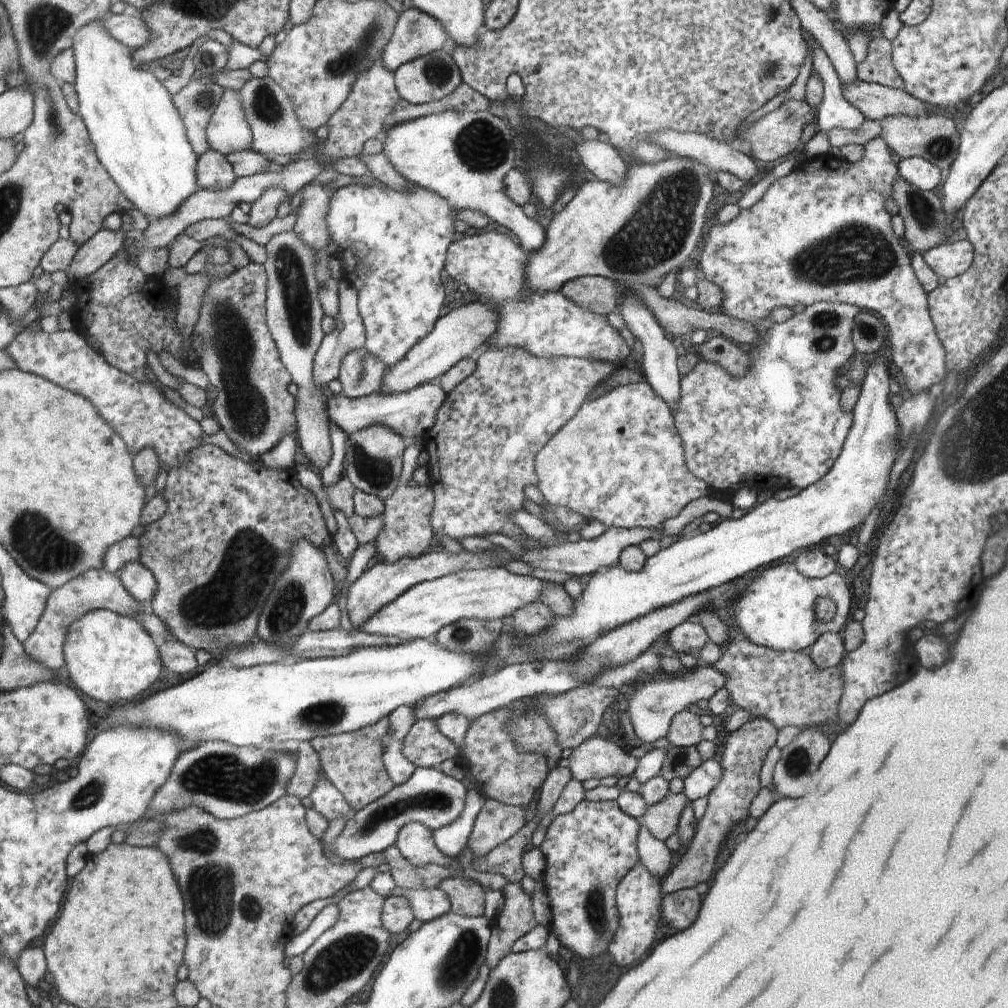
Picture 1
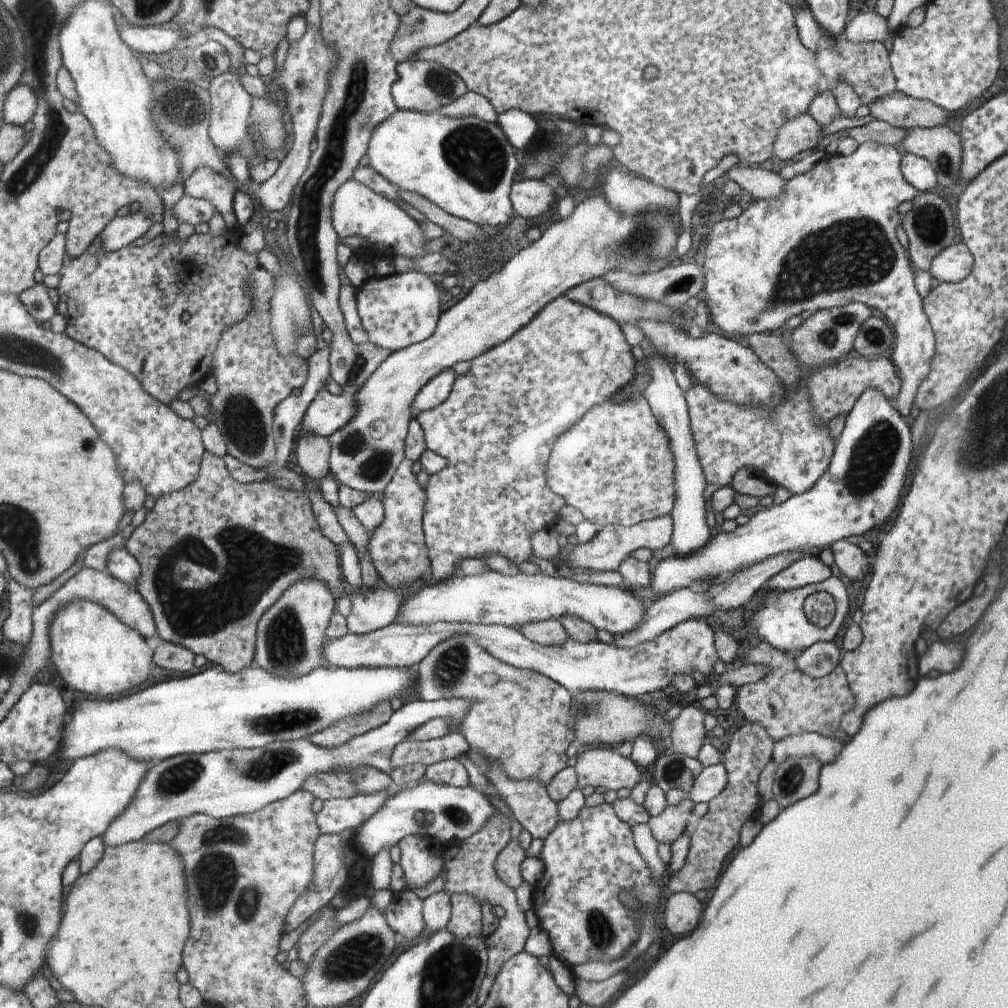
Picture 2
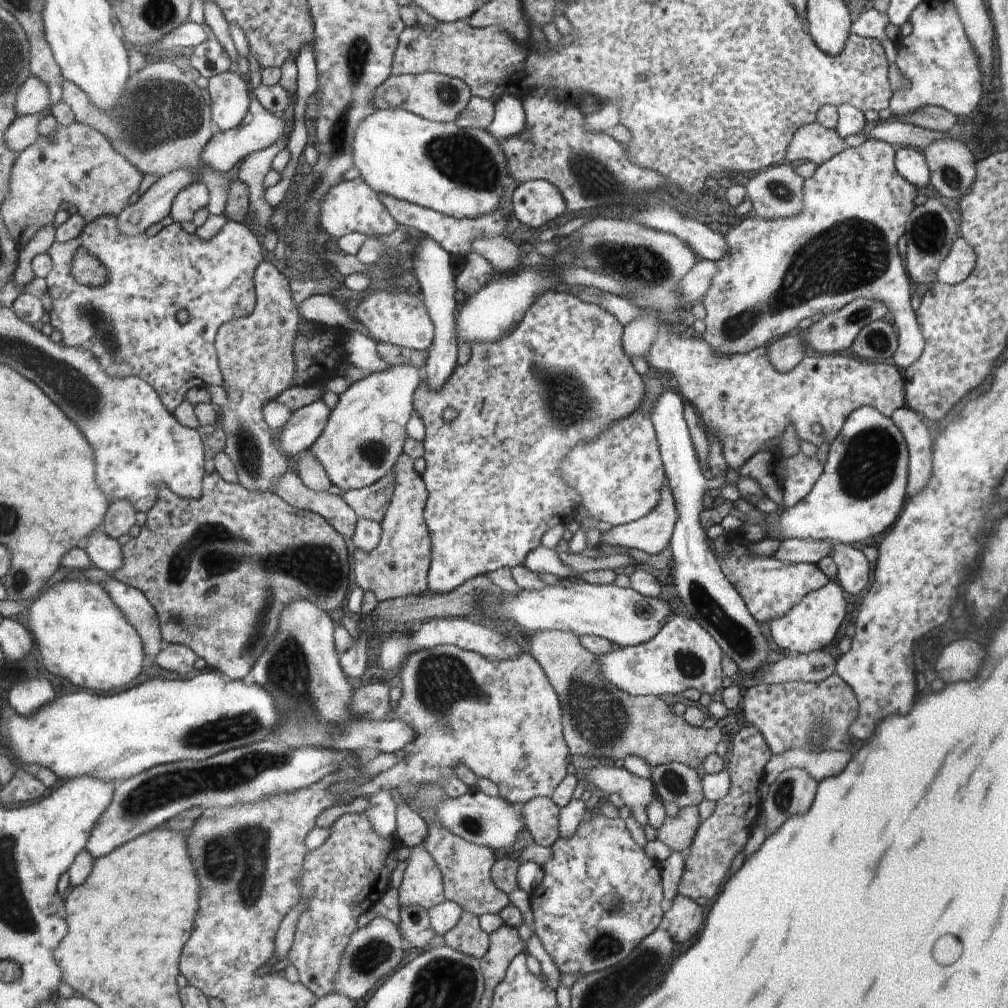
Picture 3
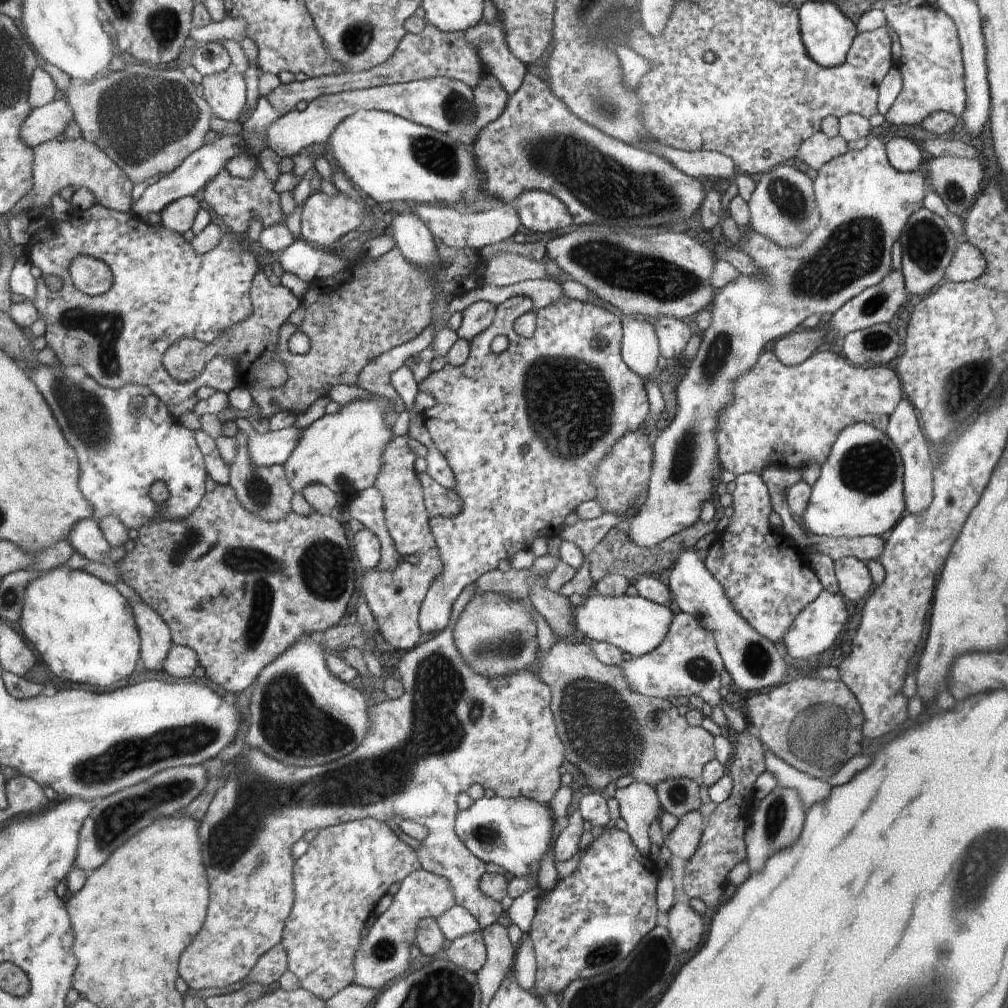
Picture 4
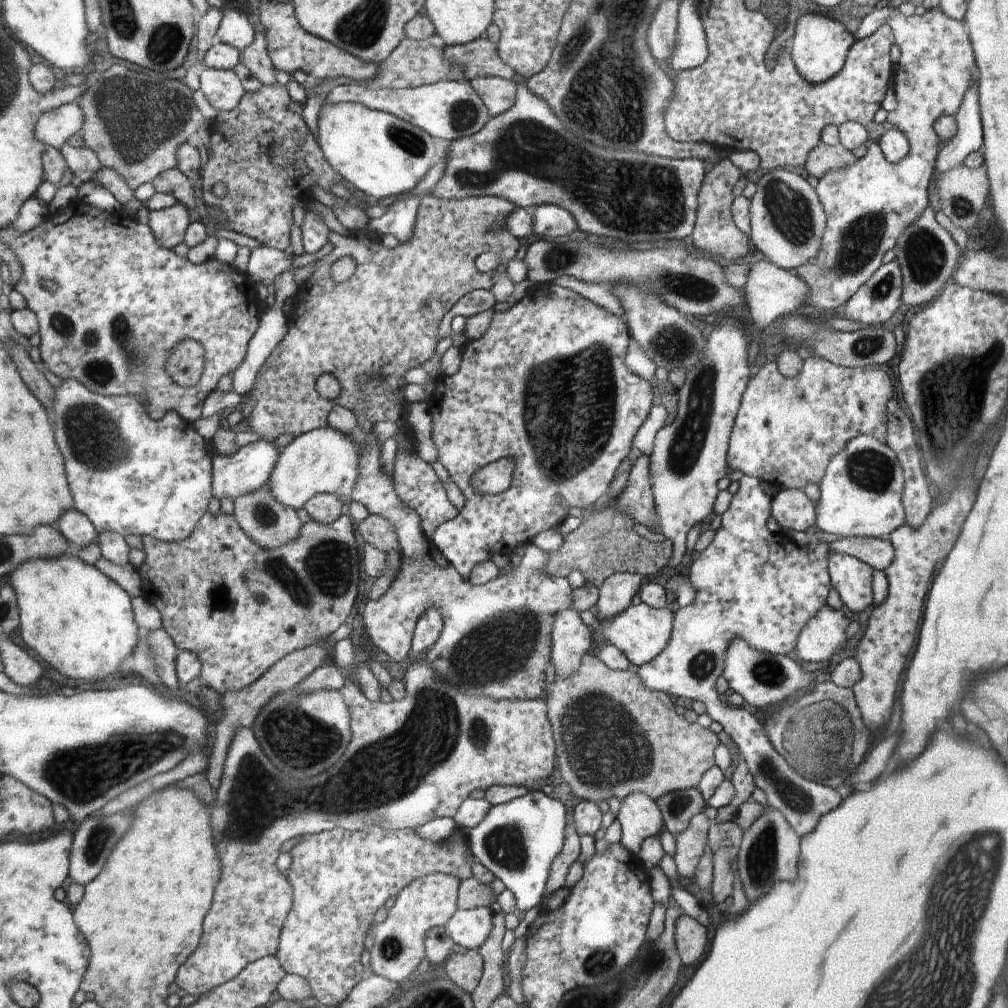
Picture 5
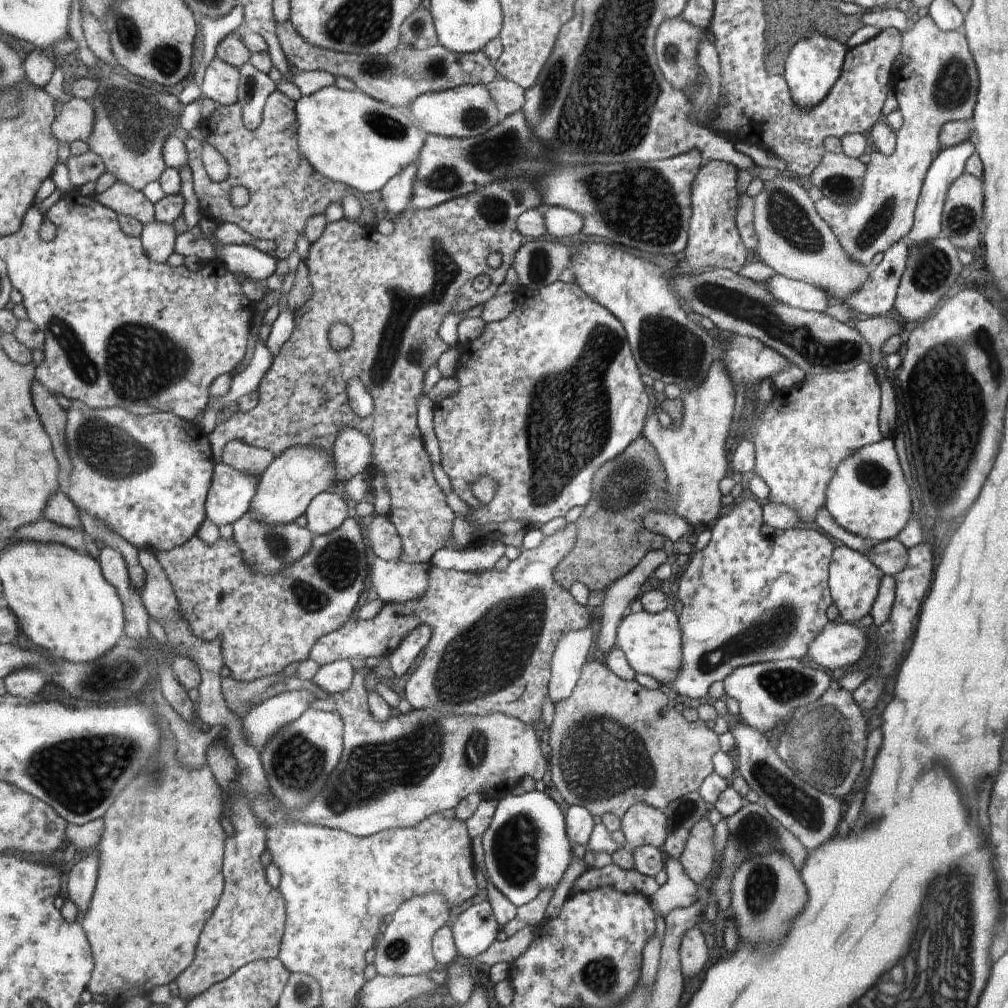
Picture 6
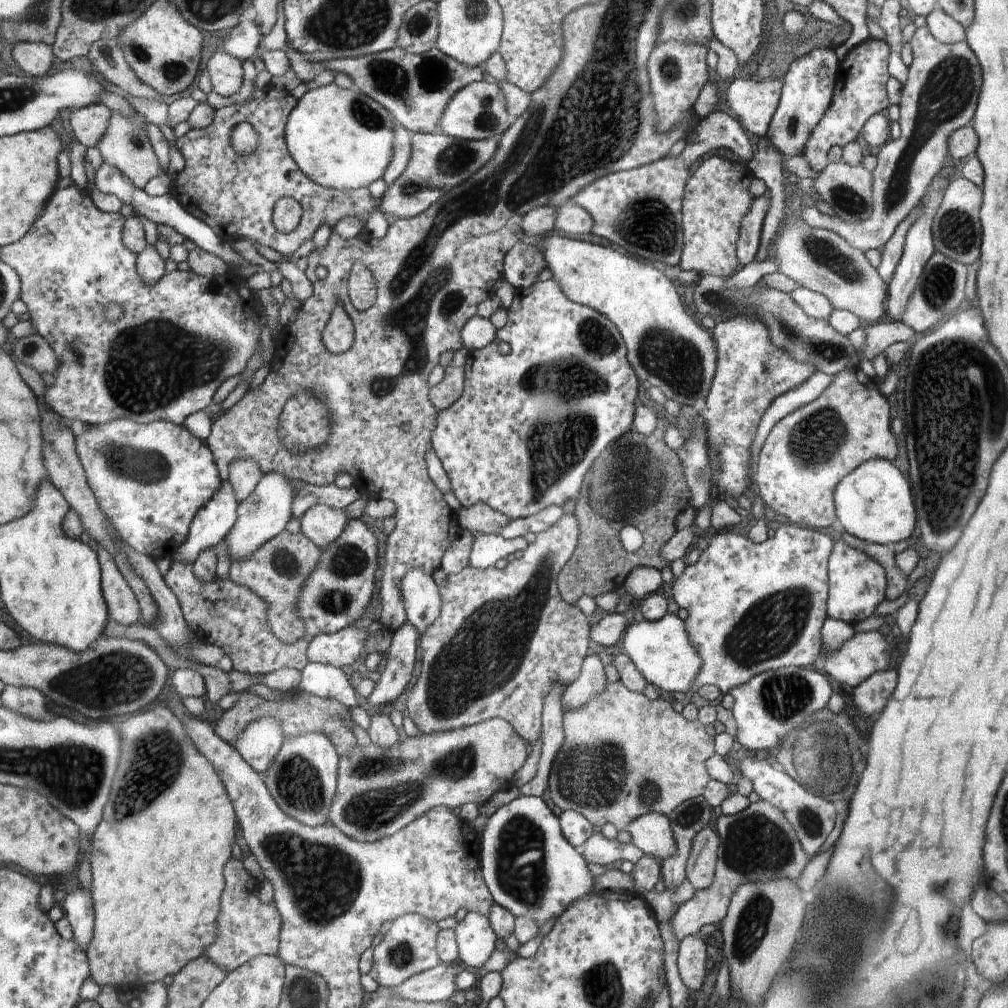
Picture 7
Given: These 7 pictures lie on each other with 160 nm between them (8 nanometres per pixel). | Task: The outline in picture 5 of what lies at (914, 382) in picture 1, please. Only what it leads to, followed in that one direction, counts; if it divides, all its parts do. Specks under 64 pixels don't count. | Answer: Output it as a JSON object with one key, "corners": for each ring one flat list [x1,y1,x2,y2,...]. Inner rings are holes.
{"corners":[[938,7,927,10,925,14,922,14,922,16,915,14,911,16,905,16,901,12,898,12,898,10,895,10,895,12,887,20,887,24,888,26,893,27,894,34,897,37,898,46,901,50,901,55,898,61,899,70,896,71,896,82,895,86,893,87,894,92,896,93,898,106,894,111,888,113,887,120,888,122,891,122,897,129,900,129,902,134,906,136,908,145,910,146,908,150,909,154,902,158,902,160,892,164,892,162,888,162,884,158,883,152,878,142,870,142,867,144,868,146,866,155,857,159,857,161,852,166,846,167,845,169,831,171,830,173,826,173,821,179,818,179,818,185,815,190,820,196,825,213,828,215,828,224,825,226,824,236,821,240,820,253,817,254,817,257,814,261,799,266,794,270,794,273,798,274,798,276,809,286,811,297,807,304,818,306,818,308,823,309,829,315,833,314,834,309,838,308,840,304,846,305,849,302,849,298,852,297,854,293,858,292,861,286,864,285,865,282,873,276,874,272,880,268,880,264,882,264,882,256,886,254,886,250,890,250,890,248,896,248,896,240,900,240,901,234,904,233,905,230,913,224,913,222,916,222,917,218,920,218,921,214,924,213,929,207,929,193,931,192,932,184,934,182,937,158,940,156,942,144,939,136,937,135,936,122,940,120,942,116,955,116,955,114,958,112,958,109,961,108,965,94,969,92,971,87,976,87,978,72,980,72,977,69,976,58,966,24,946,16,946,14,944,14,944,12,942,12],[730,315,719,316,715,323,715,328,710,336,709,344,705,348,705,357,693,366,687,373,684,385,678,391,678,412,670,425,664,425,655,434,653,451,649,455,651,491,655,502,656,518,654,532,661,532,674,542,674,556,679,559,684,555,686,548,686,534,696,522,702,522,714,508,714,500,718,494,718,480,727,476,728,463,726,462,726,450,728,448,728,438,732,430,734,416,739,412,738,406,744,388,748,382,748,340,744,336,744,328,736,324]]}

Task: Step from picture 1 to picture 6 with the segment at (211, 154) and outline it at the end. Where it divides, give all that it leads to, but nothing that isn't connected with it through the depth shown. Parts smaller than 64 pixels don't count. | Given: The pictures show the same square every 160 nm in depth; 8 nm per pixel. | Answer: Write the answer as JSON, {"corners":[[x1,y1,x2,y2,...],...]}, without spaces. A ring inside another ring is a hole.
{"corners":[[156,220,144,225,139,236,145,253,157,263,166,263,168,256,175,252,176,231,172,225]]}

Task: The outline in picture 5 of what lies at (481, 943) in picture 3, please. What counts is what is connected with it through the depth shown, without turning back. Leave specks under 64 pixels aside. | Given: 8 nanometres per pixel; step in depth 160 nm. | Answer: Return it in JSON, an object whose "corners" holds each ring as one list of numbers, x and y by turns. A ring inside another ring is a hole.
{"corners":[[467,950,464,954,454,953,447,960,445,971,449,979,471,994,483,973,483,958,477,950]]}

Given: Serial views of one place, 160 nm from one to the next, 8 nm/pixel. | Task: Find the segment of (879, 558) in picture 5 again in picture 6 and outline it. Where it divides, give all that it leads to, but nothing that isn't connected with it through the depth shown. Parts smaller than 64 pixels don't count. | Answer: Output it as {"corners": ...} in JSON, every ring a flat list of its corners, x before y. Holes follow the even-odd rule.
{"corners":[[896,538,889,541,873,542,866,556,884,574,894,576,908,564,908,549]]}

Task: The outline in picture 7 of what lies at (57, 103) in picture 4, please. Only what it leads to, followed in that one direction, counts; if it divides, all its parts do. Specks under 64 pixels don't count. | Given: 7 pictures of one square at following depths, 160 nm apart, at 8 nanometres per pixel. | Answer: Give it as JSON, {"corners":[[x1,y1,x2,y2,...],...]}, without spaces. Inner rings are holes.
{"corners":[[101,103,78,108,70,118,76,140,88,148,99,147,110,131,110,116,110,108]]}

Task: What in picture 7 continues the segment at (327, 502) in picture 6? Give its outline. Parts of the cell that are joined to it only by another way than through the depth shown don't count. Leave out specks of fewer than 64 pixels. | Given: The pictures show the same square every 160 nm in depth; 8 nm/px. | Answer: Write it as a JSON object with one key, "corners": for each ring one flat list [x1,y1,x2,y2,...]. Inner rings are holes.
{"corners":[[318,504,301,519,302,534,306,534,318,548,332,544,343,534,349,519,345,509,334,508,328,504]]}

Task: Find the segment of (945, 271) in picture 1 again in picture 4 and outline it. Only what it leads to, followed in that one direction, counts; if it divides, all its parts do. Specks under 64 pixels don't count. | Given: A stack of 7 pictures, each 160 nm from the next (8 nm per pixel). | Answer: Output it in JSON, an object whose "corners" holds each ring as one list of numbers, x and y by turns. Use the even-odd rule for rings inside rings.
{"corners":[[967,240,958,246,957,254,952,264,946,269,946,278,952,282,966,282,976,280,986,268,984,255]]}

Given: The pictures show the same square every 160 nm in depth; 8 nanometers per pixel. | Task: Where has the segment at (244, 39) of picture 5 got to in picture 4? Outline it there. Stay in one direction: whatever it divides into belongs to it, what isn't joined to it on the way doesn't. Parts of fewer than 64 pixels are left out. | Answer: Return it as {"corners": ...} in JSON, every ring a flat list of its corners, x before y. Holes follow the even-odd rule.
{"corners":[[226,15,224,20,213,20,205,26,194,26,190,38,201,43,220,43,220,40,232,40,237,43,245,38,246,22,244,18]]}

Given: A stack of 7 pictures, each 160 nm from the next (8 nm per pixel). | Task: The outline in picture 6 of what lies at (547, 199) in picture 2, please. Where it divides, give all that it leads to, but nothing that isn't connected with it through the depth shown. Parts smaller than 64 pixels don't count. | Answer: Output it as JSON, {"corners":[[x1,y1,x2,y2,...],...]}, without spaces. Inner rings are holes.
{"corners":[[546,207,543,219,547,232,554,238,570,238,584,228,583,216,564,207]]}

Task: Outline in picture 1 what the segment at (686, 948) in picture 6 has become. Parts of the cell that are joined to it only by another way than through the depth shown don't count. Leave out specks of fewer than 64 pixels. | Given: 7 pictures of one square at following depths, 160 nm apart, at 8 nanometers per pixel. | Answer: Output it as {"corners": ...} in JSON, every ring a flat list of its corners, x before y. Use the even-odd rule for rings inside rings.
{"corners":[[694,888,678,890,666,895,662,906,662,917,676,930,685,930,696,920,700,910,700,896]]}

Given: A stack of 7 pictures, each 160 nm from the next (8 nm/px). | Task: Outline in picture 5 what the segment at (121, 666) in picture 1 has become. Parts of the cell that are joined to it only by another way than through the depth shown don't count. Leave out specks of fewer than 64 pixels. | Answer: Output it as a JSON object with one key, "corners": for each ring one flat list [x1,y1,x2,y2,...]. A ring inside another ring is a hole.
{"corners":[[61,557,24,561,8,580,17,590,21,608,21,634,32,647,59,672,72,678,111,678,120,670,120,664,138,646,136,624,131,596,98,566,90,565,79,557]]}

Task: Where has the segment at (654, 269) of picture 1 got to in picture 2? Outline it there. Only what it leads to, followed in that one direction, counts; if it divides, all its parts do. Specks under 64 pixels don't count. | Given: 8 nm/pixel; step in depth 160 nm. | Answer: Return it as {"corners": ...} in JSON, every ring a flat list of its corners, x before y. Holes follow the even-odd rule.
{"corners":[[602,194,584,200,567,218,562,218,558,224,552,224,536,242,519,250,502,265,502,268,497,269,485,280,476,281,474,288,464,300,442,314,433,337,388,354,386,360,378,366,378,370,353,397,356,414,352,416,350,424,329,437,332,446,329,471,338,480,338,485,348,486,362,494,382,496,396,476,400,462,405,459,406,430,408,422,413,418,413,402,421,390,442,370,451,369,460,361,472,361,494,346,509,341,514,334,525,329,550,302,567,294,574,286,604,277,612,270,632,275,650,273,654,262,666,260,664,256,672,252,672,248,676,246,676,238,682,232,680,219,674,220,674,216,668,212,618,214,618,210,614,210]]}

